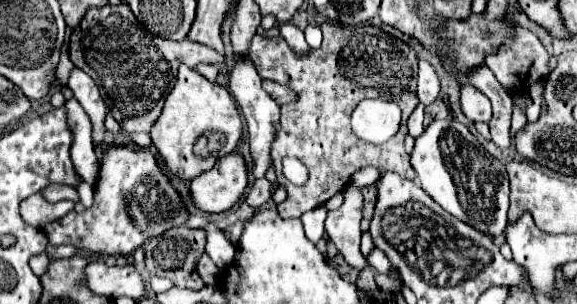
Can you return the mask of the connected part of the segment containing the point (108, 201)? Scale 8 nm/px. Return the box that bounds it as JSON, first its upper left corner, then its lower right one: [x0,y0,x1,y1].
[43,146,187,256]

